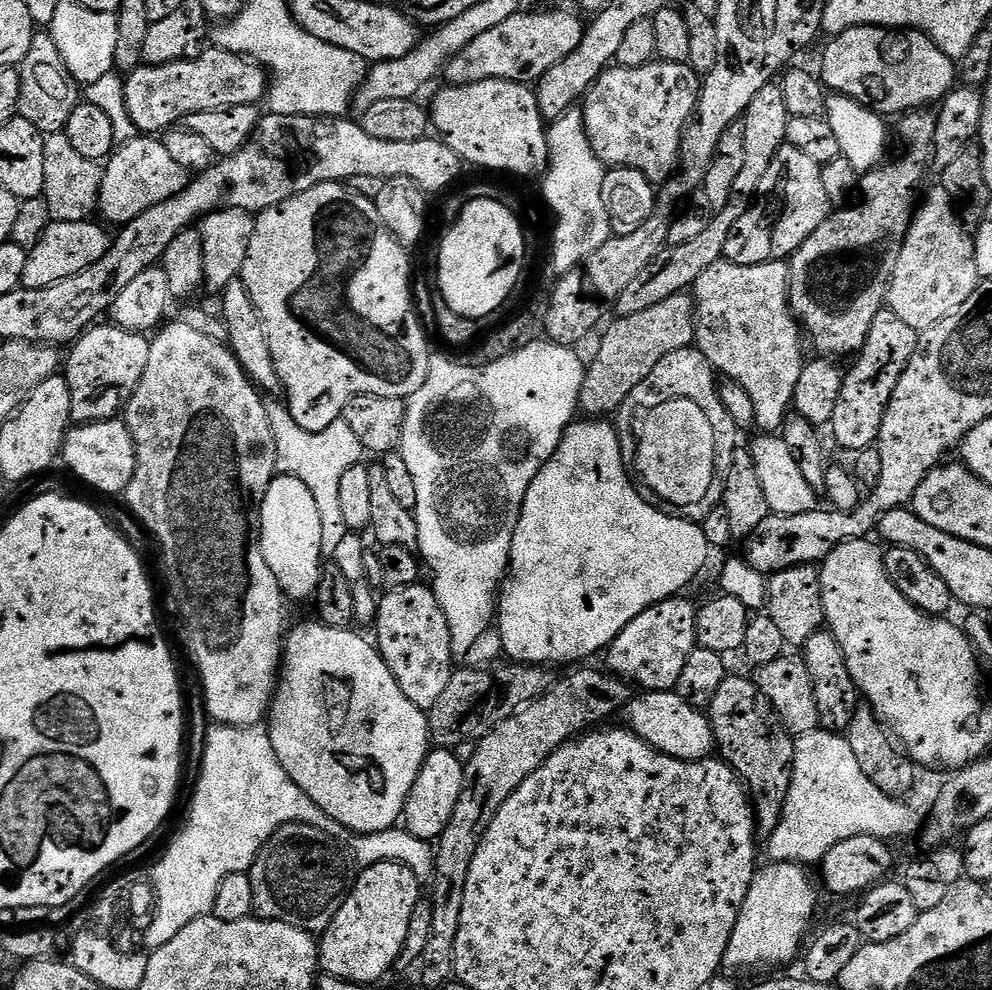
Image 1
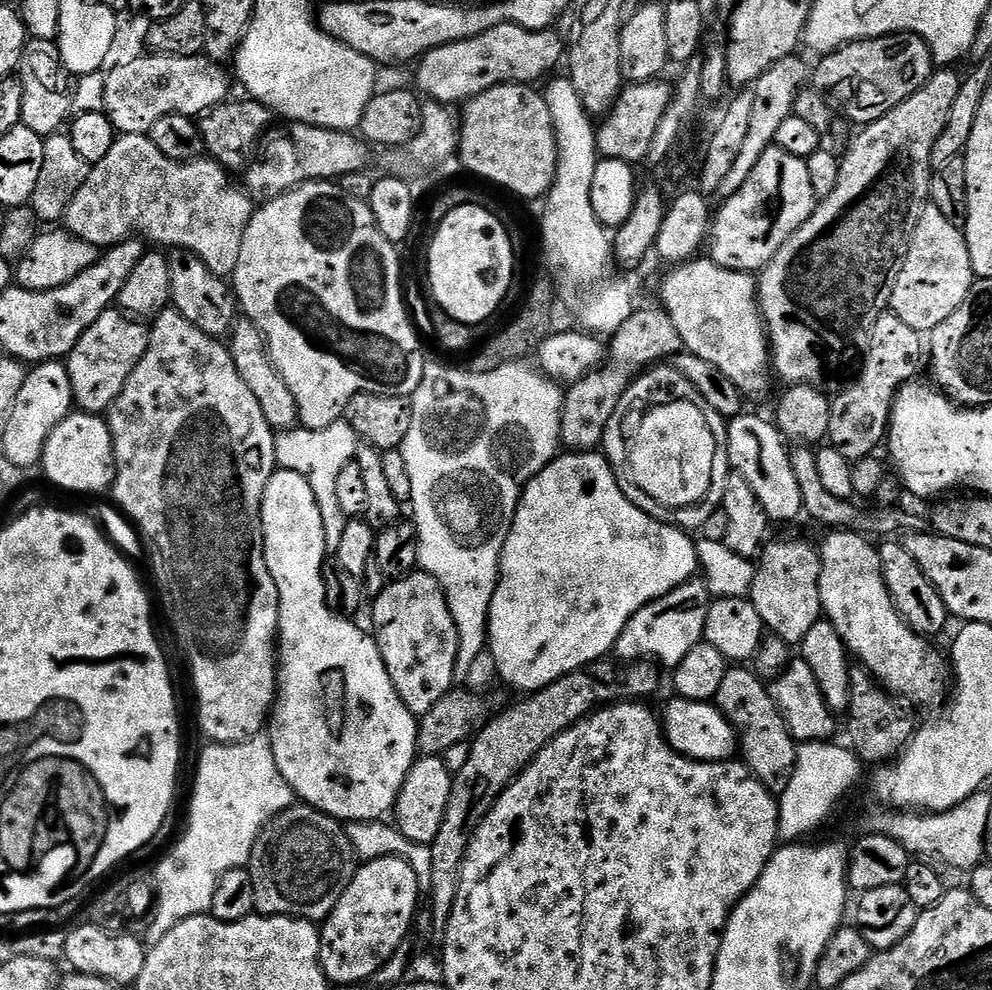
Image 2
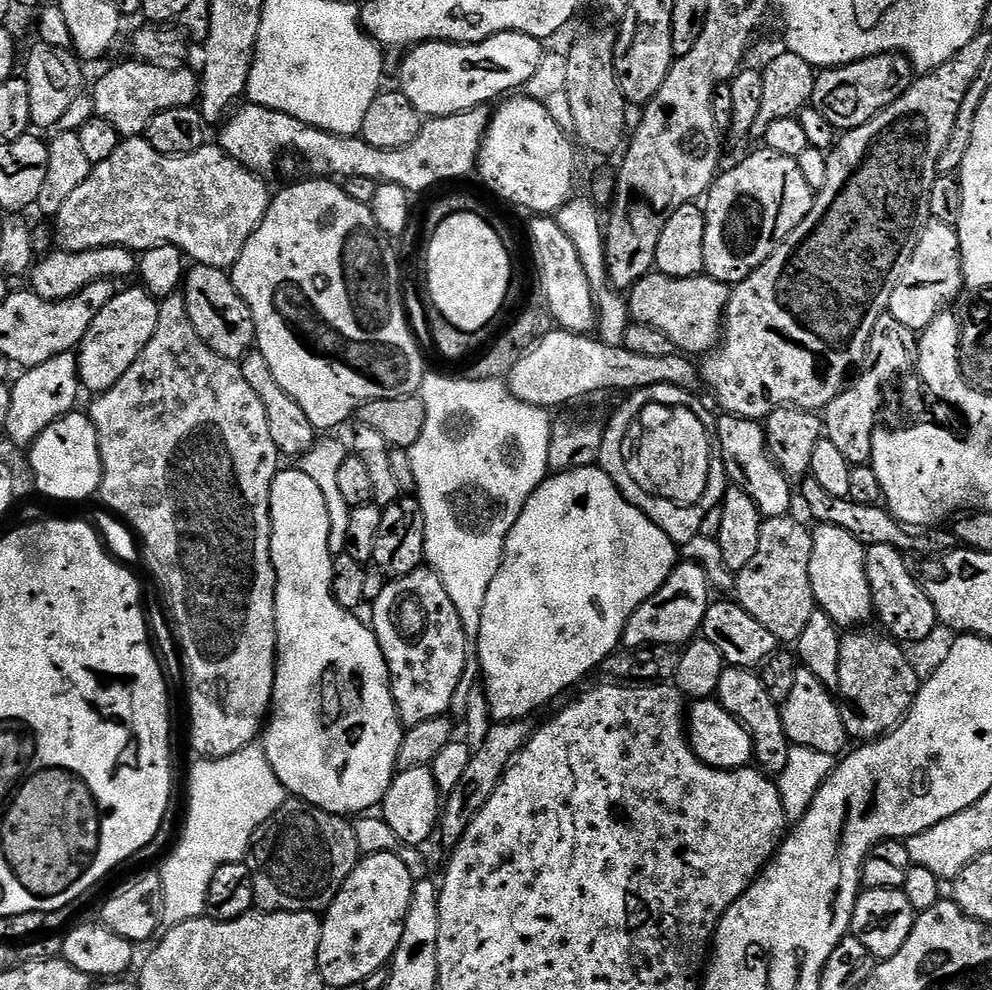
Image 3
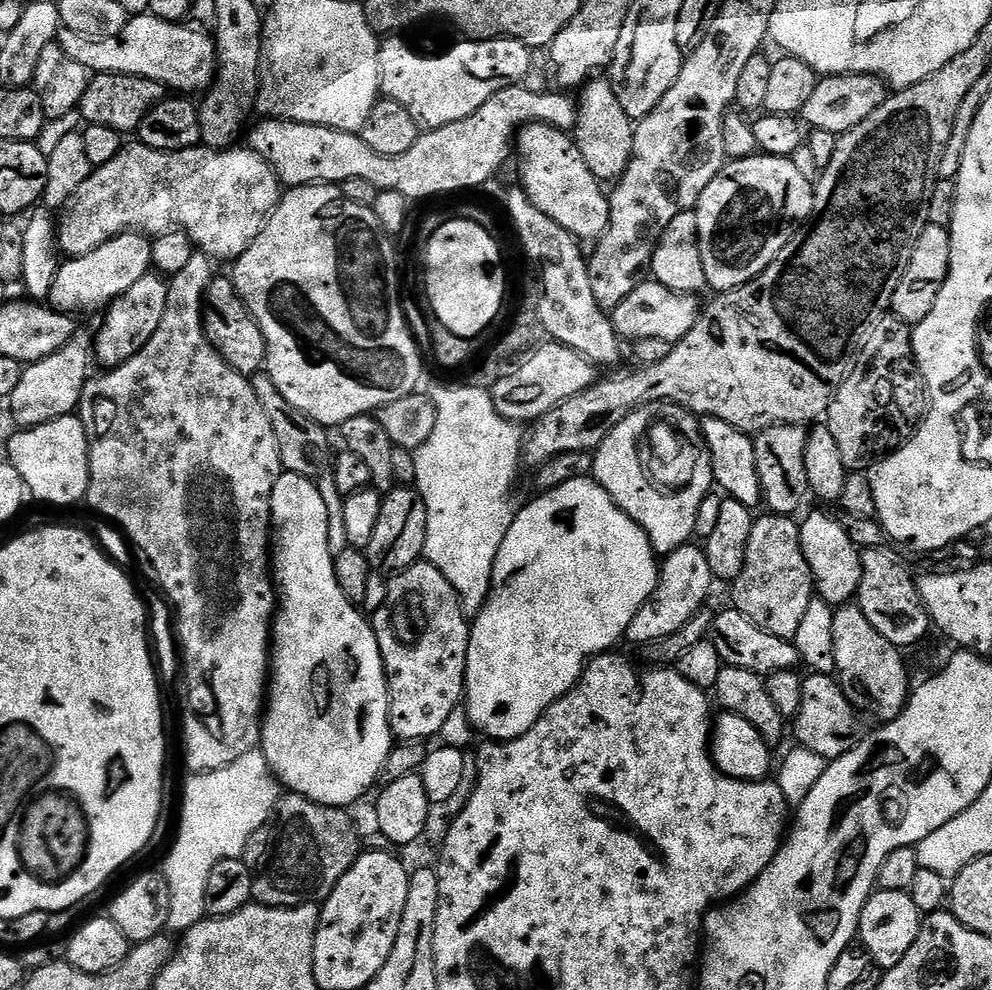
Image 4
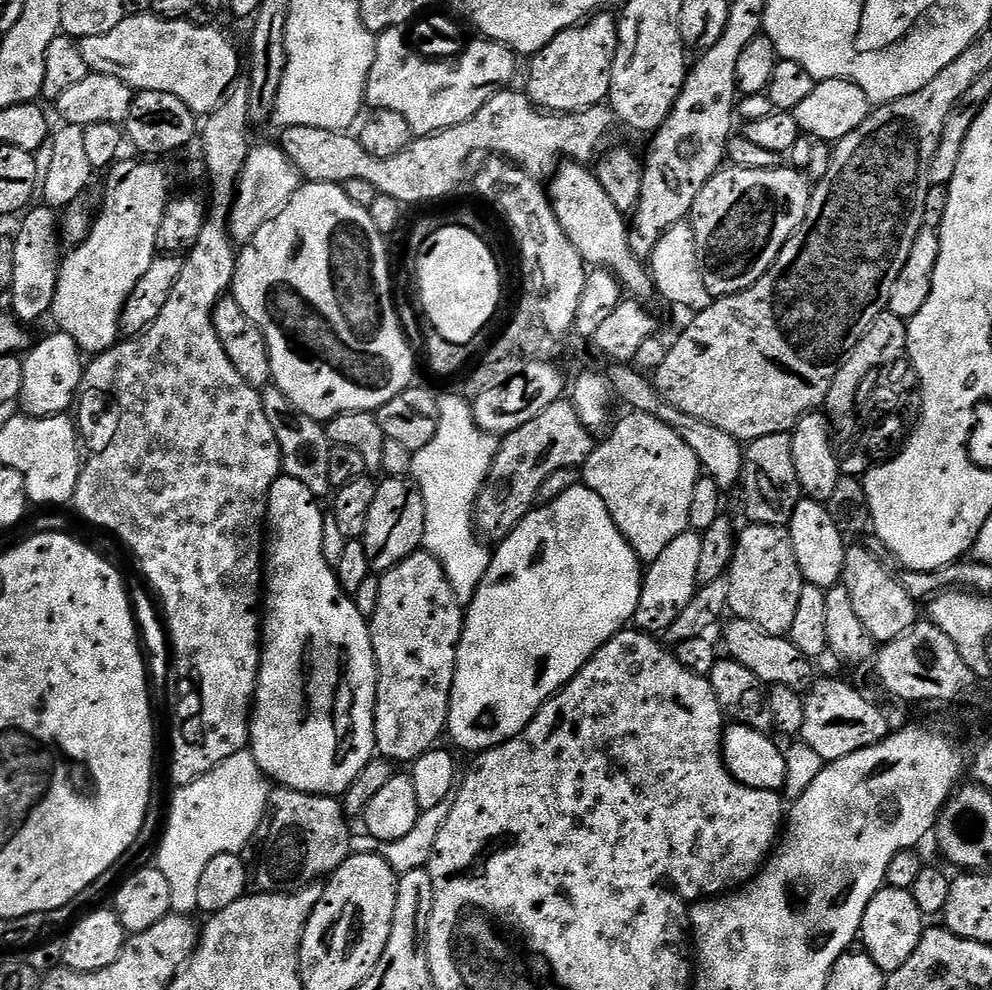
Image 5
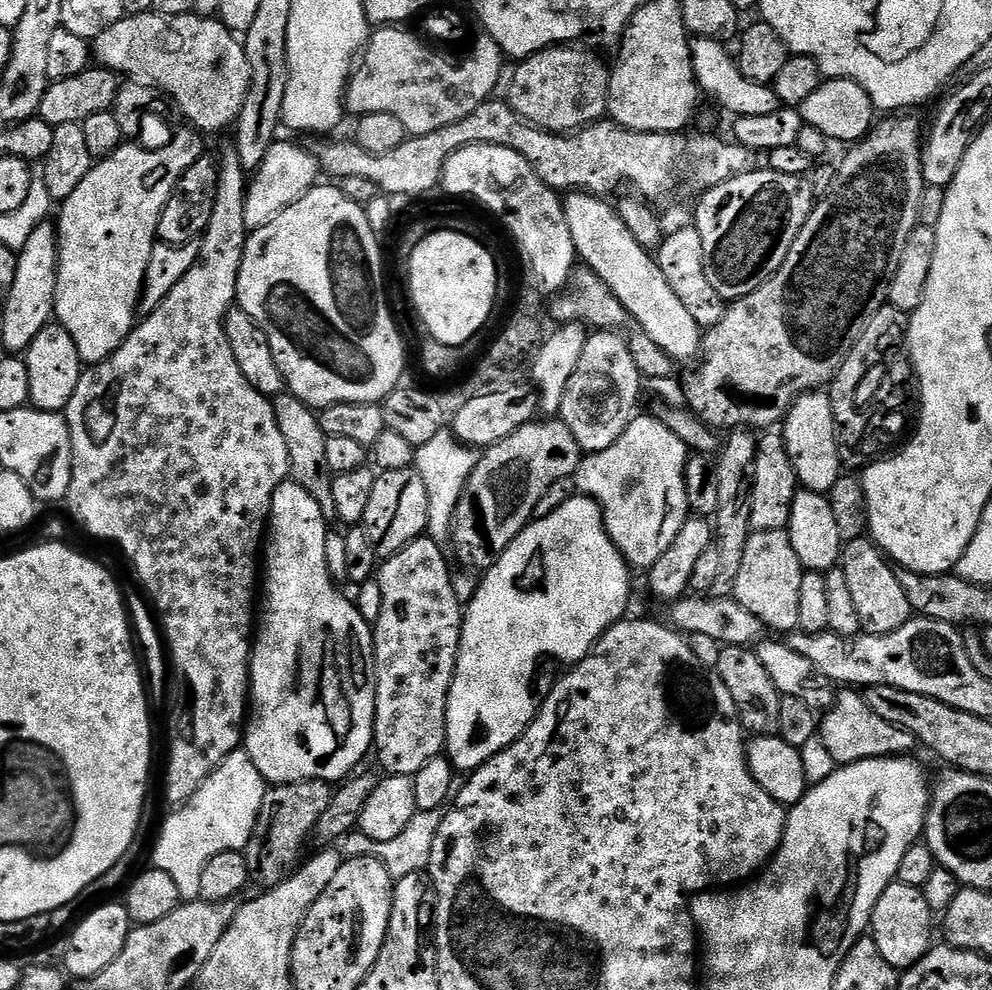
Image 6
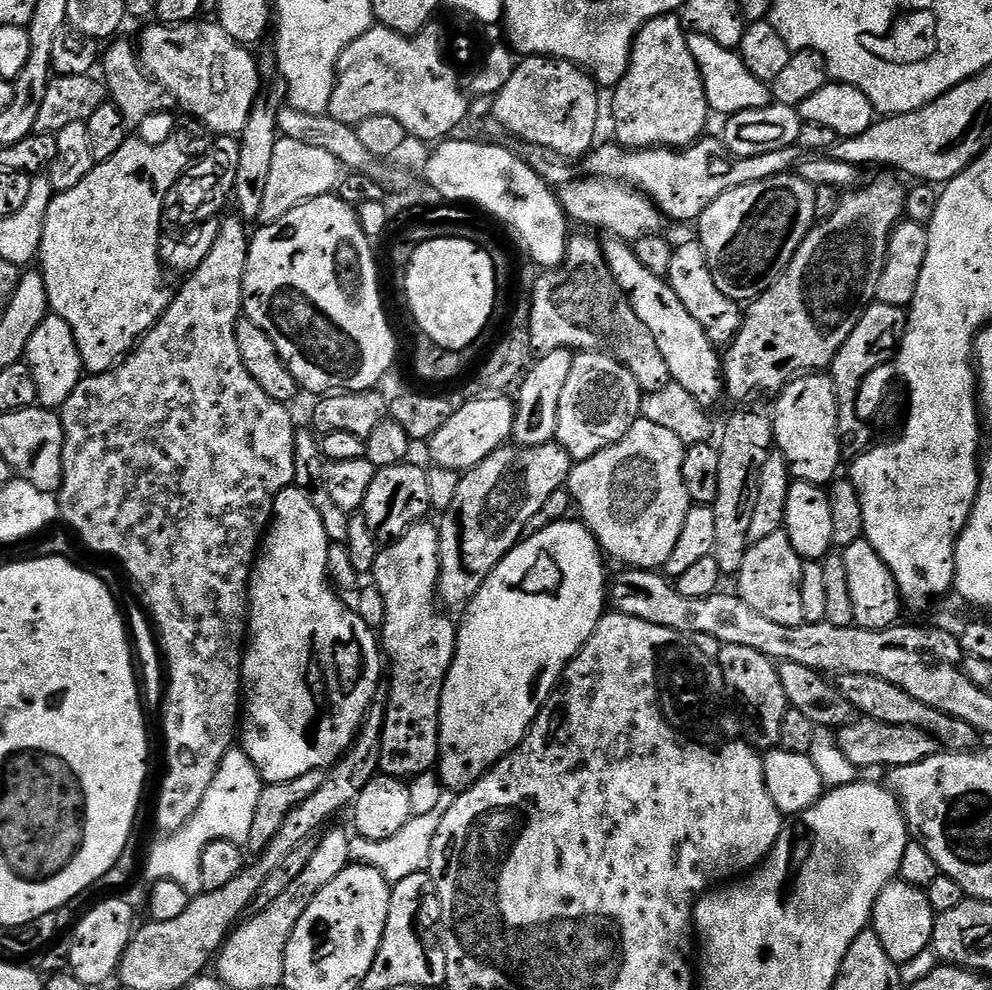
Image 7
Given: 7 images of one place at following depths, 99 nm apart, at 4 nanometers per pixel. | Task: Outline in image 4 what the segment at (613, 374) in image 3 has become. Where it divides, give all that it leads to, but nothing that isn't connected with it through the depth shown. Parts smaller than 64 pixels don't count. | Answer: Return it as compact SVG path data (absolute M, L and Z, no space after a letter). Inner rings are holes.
M544 342L519 367L503 376L490 391L494 410L498 410L502 418L535 422L554 406L566 402L566 398L574 398L574 394L585 392L597 379L597 365L590 363L582 354L564 344Z

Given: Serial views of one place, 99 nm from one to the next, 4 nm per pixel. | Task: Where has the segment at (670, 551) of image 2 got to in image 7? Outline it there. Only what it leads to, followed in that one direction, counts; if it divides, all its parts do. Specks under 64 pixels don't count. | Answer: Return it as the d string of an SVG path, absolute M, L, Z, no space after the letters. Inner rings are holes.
M565 518L546 526L546 530L525 535L519 544L515 544L498 562L496 569L486 578L486 582L478 590L478 594L463 609L464 621L461 619L456 633L456 653L454 662L448 671L448 677L442 690L442 710L440 711L440 758L438 775L441 784L448 790L463 790L472 787L476 781L484 777L485 772L497 764L504 756L508 756L524 741L528 729L532 727L538 713L544 708L559 681L564 667L582 650L582 646L594 634L594 626L598 626L606 611L606 589L610 584L609 573L604 573L602 549L593 538L591 530L576 518Z

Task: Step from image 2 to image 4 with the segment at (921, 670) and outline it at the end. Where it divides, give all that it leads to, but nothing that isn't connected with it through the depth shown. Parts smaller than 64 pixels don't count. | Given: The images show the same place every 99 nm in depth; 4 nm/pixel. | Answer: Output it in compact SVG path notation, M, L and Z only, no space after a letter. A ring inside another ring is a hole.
M812 512L800 524L800 541L812 571L815 595L833 606L849 603L862 582L862 562L861 549L850 538L847 527L824 512Z

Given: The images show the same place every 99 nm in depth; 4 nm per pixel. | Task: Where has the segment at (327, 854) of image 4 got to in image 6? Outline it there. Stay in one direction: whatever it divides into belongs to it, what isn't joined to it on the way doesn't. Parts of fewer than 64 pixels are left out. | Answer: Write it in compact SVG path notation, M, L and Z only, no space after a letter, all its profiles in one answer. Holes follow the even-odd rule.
M303 780L297 784L278 784L269 787L264 794L264 812L276 812L272 816L272 825L268 828L268 837L264 840L264 849L260 852L260 884L267 890L287 880L302 863L300 851L310 844L312 828L322 818L322 810L330 806L333 785L326 780Z

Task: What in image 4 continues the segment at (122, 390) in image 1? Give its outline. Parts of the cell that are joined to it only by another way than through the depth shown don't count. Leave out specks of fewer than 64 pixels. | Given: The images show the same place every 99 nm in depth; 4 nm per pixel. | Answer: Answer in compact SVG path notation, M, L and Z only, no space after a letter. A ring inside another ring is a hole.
M149 270L145 276L138 278L138 282L134 282L134 286L130 286L130 290L103 309L104 321L96 332L96 352L94 348L94 360L101 364L101 369L117 368L130 362L130 358L134 358L134 354L138 354L138 350L142 350L142 346L154 338L158 322L162 322L162 310L166 310L167 293L168 280Z

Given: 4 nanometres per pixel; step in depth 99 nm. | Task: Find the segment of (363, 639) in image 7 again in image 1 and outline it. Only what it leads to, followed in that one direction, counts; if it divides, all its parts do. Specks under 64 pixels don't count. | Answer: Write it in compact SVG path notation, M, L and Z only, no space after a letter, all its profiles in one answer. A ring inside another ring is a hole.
M277 475L270 482L260 507L260 549L262 558L266 558L266 566L274 570L274 578L278 578L280 588L289 601L304 600L315 593L322 571L322 518L318 518L318 506L314 502L314 494L306 490L306 486L293 476ZM319 622L300 624L296 629L287 633L282 644L282 667L278 673L276 691L272 697L272 706L266 717L266 727L270 734L270 742L274 746L274 754L278 762L290 774L290 778L306 795L316 803L332 820L346 826L349 832L358 832L364 835L380 833L382 830L395 827L403 815L406 798L414 786L414 779L418 770L424 764L430 751L430 738L427 713L416 706L404 694L401 687L390 674L386 662L380 657L375 643L363 640L358 633L348 628L325 628Z

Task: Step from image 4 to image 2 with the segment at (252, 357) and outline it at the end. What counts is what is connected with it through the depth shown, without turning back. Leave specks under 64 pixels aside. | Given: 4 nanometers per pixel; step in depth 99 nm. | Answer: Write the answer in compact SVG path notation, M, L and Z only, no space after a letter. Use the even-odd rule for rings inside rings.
M179 246L173 248L173 252L167 253L171 307L178 309L186 322L194 322L194 326L198 326L198 330L208 336L227 337L238 319L238 301L233 285L225 277L214 274L214 270L210 270L210 266L206 266L206 262L202 262L202 258L190 250Z

